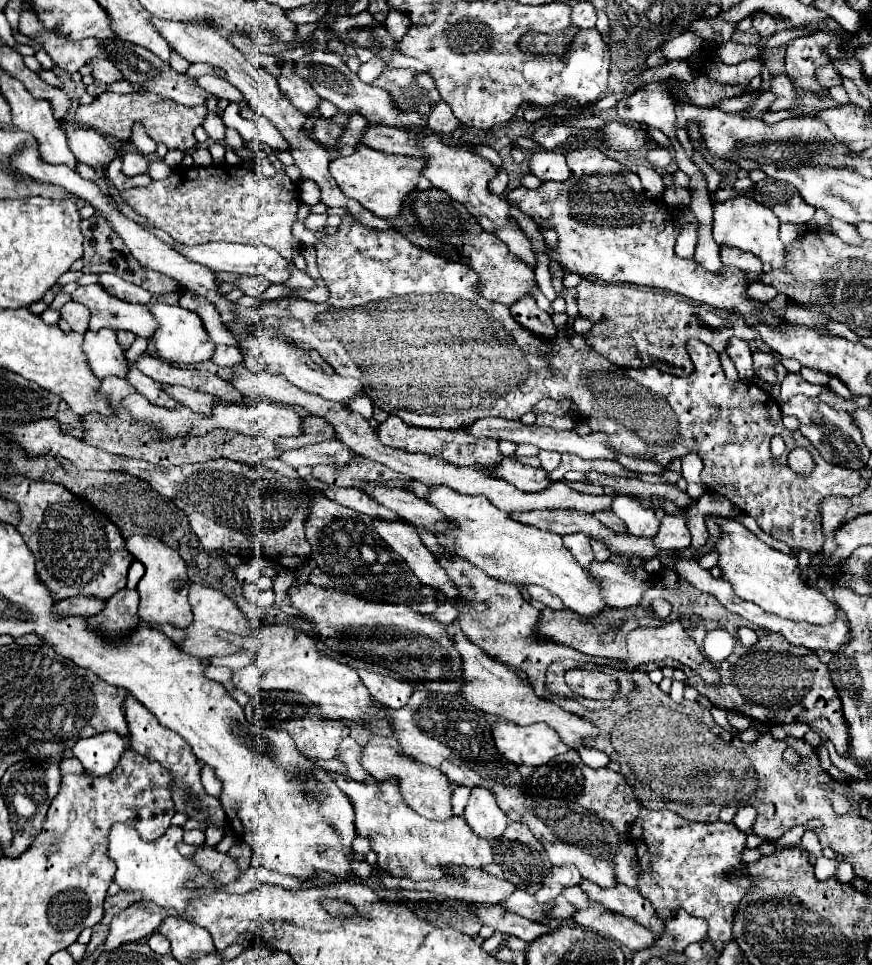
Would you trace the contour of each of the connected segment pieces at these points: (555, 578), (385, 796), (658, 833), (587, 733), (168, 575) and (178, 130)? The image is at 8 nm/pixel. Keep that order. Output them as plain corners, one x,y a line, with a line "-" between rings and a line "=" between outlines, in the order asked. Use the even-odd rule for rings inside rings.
431,485
425,501
451,521
451,529
435,533
439,537
439,545
447,545
451,553
483,569
489,577
503,583
541,585
549,593
557,595
565,607
583,617
591,617
605,609
599,587
589,581
583,567
563,547
561,535
515,521
509,513
491,505
483,495
461,495
445,485
=
329,773
333,777
333,781
337,783
337,787
349,797
353,809
355,809
355,829
357,835
369,839
371,843
371,851
377,853
377,867
387,871
393,877
409,877
413,881
423,881
423,879
441,879
441,877
449,877
451,871
447,871
447,865
459,865
459,867
483,867
489,865
493,861
493,853
491,853
491,843
483,841
481,837
475,837
475,833
471,833
471,827
467,825
467,821
463,821
463,817
451,817
451,821
431,821
425,819
423,815
415,813
399,795
397,789
397,781
395,779
387,779
387,781
375,781
375,783
367,783
367,781
355,781
349,777
343,777
341,773
=
641,807
641,813
631,827
631,837
641,865
637,889
653,903
657,915
669,919
677,909
685,909
693,917
703,917
709,925
707,941
717,949
723,949
731,939
733,913
749,889
747,877
739,877
735,883
727,881
727,871
741,867
747,835
733,823
687,821
671,811
=
454,622
445,625
451,639
455,641
455,647
461,655
461,697
471,703
473,707
477,707
483,713
491,713
497,715
501,719
507,719
515,725
533,725
533,723
545,723
551,729
555,729
561,737
561,741
565,745
569,745
571,749
581,747
585,737
597,737
599,729
595,729
589,721
563,711
559,705
555,705
553,701
545,701
541,697
537,697
529,685
529,681
519,679
515,675
515,669
511,665
503,665
501,661
495,661
493,657
487,657
487,653
483,653
483,649
479,649
475,643
467,641
463,635
459,625
=
131,535
125,539
125,549
131,553
133,559
141,561
145,567
145,575
137,585
137,591
141,595
139,603
139,617
145,623
171,623
175,627
185,629
193,621
193,613
187,601
189,593
189,577
187,577
187,565
181,559
181,555
163,545
157,537
147,535
=
105,91
99,97
93,99
93,103
89,105
79,105
77,113
75,113
75,123
79,127
85,129
95,129
103,135
111,135
117,141
129,141
131,133
133,133
133,125
141,123
147,131
147,135
155,141
155,143
165,143
167,149
179,149
183,153
189,153
191,149
197,147
197,139
193,137
193,131
203,123
207,115
205,105
197,105
197,107
183,107
177,103
171,103
153,95
140,94
138,92
127,93
127,95
119,95
119,93
111,93

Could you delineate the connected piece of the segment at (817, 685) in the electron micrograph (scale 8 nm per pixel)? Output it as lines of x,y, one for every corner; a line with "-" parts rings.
755,645
756,654
769,653
769,657
753,655
741,657
739,661
725,661
725,671
717,671
721,675
719,685
707,685
703,679
691,671
683,669
687,675
687,681
691,687
695,687
701,695
705,695
715,707
737,711
749,719
755,719
763,725
775,725
777,723
793,723
803,721
811,729
819,729
827,739
835,745
837,753
847,759
847,719
843,717
843,705
839,701
839,693
831,681
827,665
823,665
817,655
807,657
807,653
813,653
805,647
795,645

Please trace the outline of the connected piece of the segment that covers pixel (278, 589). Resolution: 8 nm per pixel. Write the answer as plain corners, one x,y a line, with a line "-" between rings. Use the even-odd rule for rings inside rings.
281,571
277,577
275,577
275,595
277,595
277,601
275,605
285,613
285,615
291,615
291,617
299,617
301,613
295,611
293,607
287,605
285,601
285,591
295,583
295,575
291,571

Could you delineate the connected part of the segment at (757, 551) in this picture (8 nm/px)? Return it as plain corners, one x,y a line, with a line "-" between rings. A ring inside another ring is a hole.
705,515
705,519
713,519
721,531
721,537
711,547
711,551
719,555
717,567
721,569
721,579
731,583
737,597
751,601
769,613
793,621
809,621
815,625
835,621
837,615
835,603
831,603
821,591
807,587
807,583
799,579
799,567
793,555
781,553
765,545
737,519
727,519
719,515

